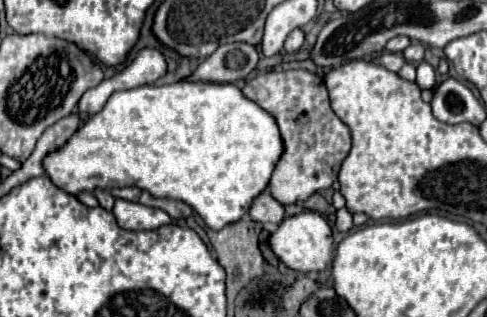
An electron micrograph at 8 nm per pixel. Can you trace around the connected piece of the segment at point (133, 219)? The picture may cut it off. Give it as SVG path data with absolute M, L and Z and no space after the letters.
M122 198L116 200L112 212L118 224L126 230L154 230L172 222L172 218L160 208L144 206L138 202L128 202Z

